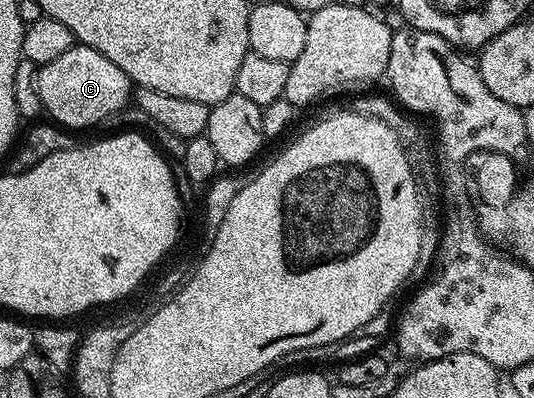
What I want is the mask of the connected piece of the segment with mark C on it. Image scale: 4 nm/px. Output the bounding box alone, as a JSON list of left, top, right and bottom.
[36,43,132,130]

